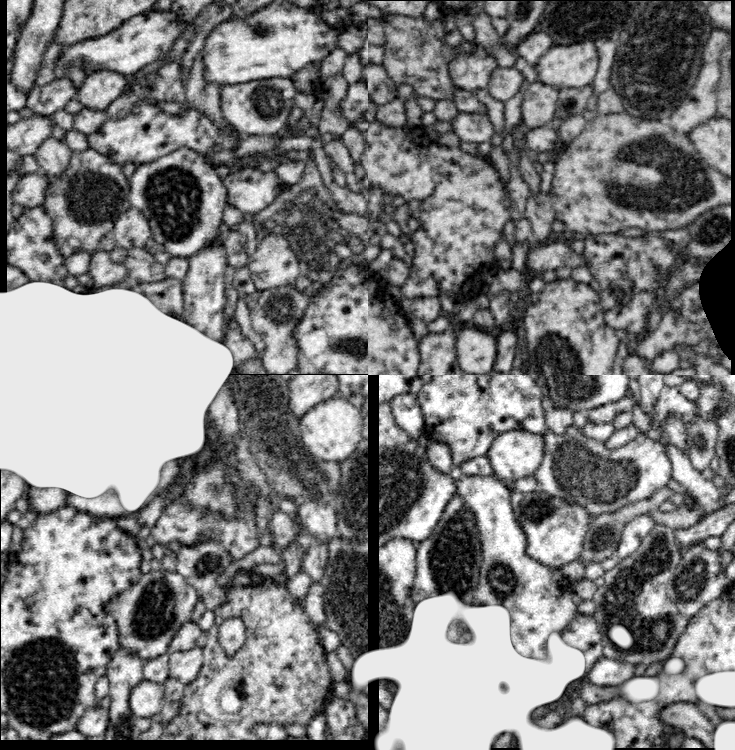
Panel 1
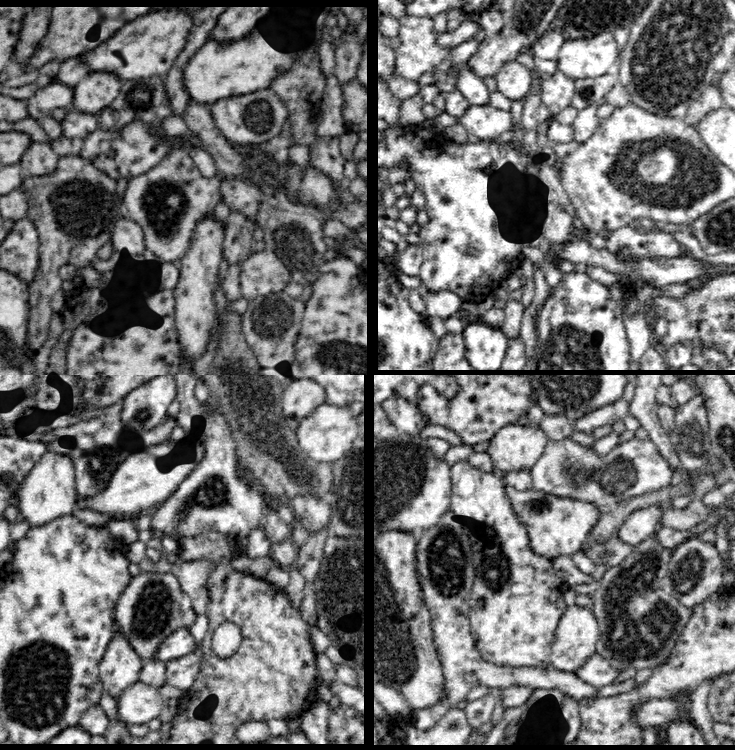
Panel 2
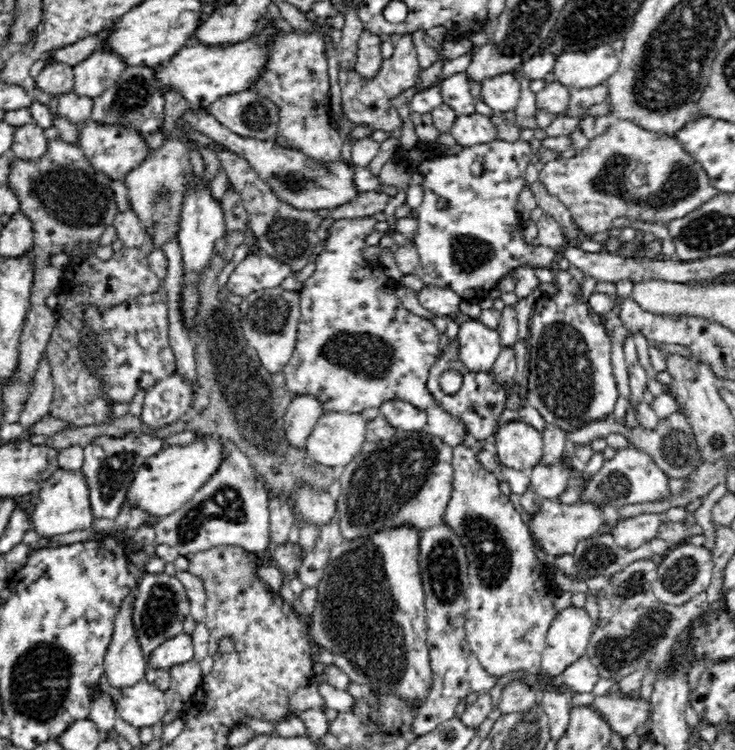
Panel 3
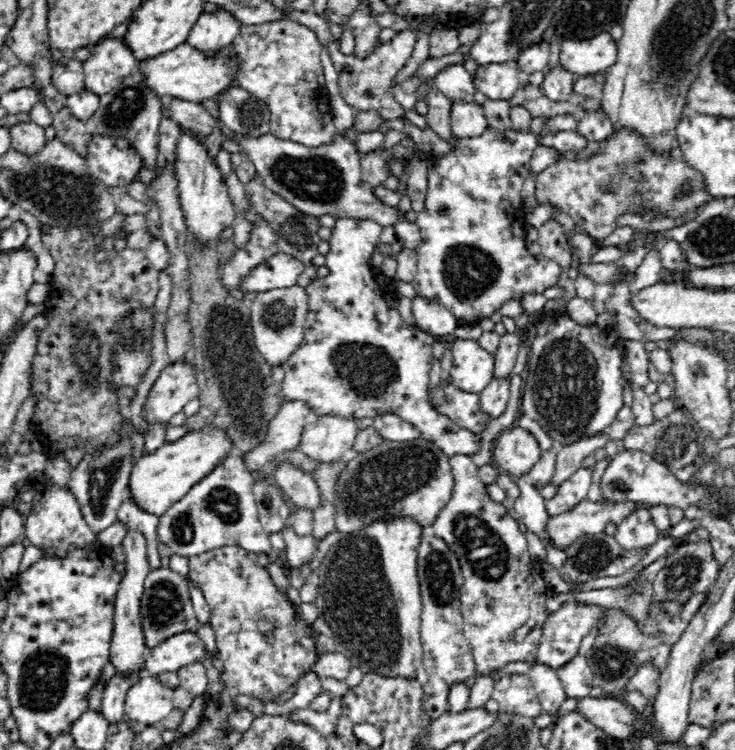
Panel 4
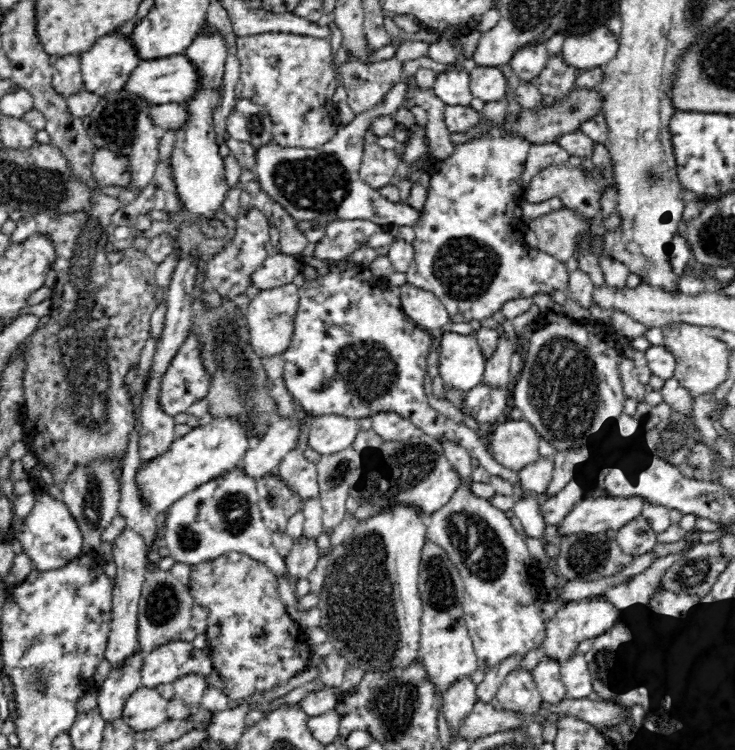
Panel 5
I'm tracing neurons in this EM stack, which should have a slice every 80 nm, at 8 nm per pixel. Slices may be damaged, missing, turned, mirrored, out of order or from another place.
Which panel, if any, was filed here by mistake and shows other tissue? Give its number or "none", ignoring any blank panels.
none

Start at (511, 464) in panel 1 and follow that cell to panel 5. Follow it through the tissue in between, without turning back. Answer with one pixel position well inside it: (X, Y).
(514, 443)

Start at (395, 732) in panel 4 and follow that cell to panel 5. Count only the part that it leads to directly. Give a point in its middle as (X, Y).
(400, 707)

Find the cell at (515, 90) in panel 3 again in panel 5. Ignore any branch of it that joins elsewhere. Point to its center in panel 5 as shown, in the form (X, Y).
(488, 84)

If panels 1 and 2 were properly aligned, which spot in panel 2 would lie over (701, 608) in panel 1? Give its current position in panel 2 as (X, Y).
(696, 605)

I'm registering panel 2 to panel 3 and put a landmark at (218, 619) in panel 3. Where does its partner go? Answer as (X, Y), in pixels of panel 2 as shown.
(215, 613)

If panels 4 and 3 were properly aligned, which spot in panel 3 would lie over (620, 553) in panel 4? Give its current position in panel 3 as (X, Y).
(620, 554)

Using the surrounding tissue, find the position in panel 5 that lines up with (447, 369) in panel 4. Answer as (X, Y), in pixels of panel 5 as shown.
(441, 362)

